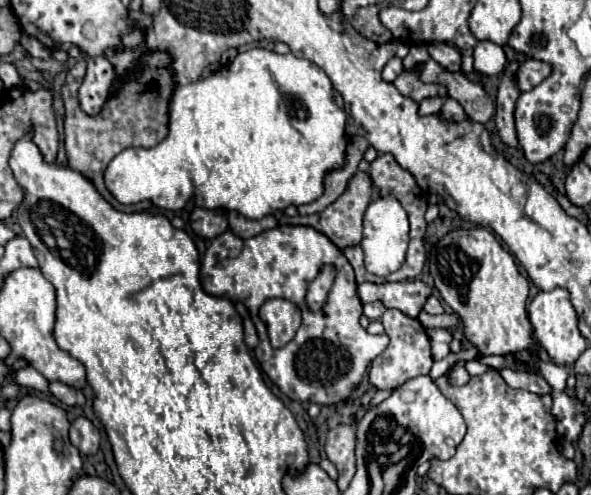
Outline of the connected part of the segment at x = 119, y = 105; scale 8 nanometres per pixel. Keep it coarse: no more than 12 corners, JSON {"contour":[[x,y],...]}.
{"contour":[[146,50],[96,116],[82,112],[86,60],[60,88],[70,168],[104,188],[110,160],[168,134],[176,86],[168,52]]}

